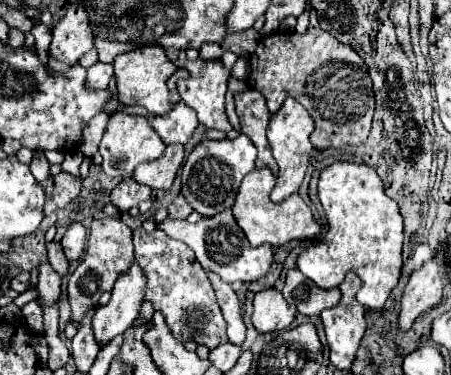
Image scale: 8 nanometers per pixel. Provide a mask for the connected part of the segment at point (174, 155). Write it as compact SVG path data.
M166 145L166 151L156 161L146 161L140 167L134 169L132 179L148 185L150 189L170 189L174 183L174 177L178 173L178 167L184 159L184 147L182 145Z

